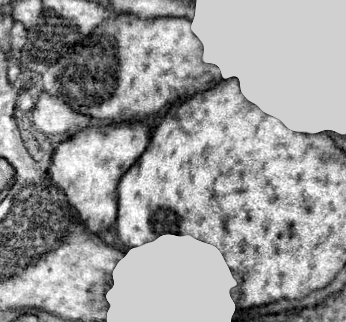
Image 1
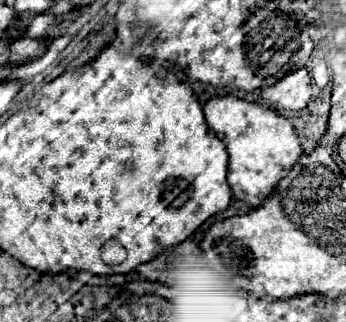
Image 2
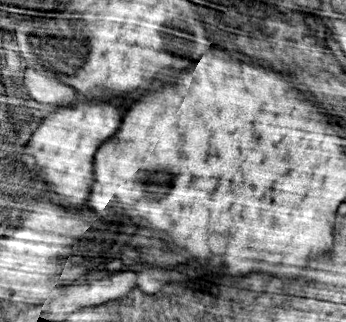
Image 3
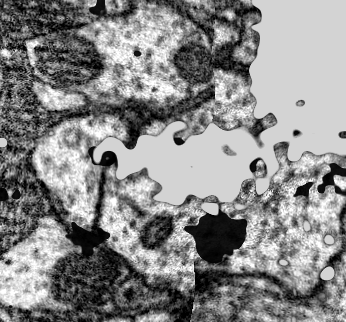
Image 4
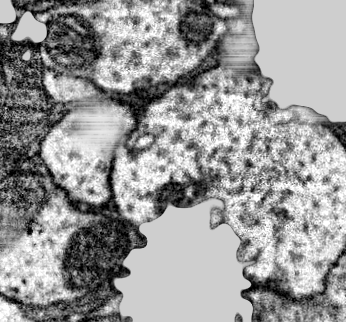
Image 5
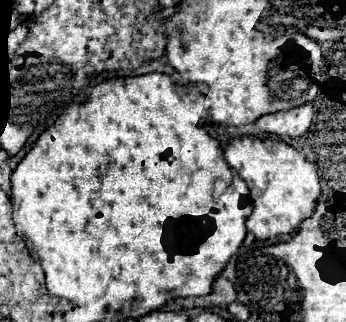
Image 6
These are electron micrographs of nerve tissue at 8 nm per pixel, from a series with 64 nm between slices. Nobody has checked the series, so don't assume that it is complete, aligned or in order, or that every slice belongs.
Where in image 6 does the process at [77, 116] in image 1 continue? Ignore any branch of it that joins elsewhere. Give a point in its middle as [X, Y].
[294, 123]

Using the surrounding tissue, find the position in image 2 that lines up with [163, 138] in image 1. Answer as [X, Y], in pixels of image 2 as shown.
[188, 105]

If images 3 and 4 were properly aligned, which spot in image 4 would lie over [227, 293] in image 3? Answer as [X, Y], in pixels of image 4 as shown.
[228, 287]

